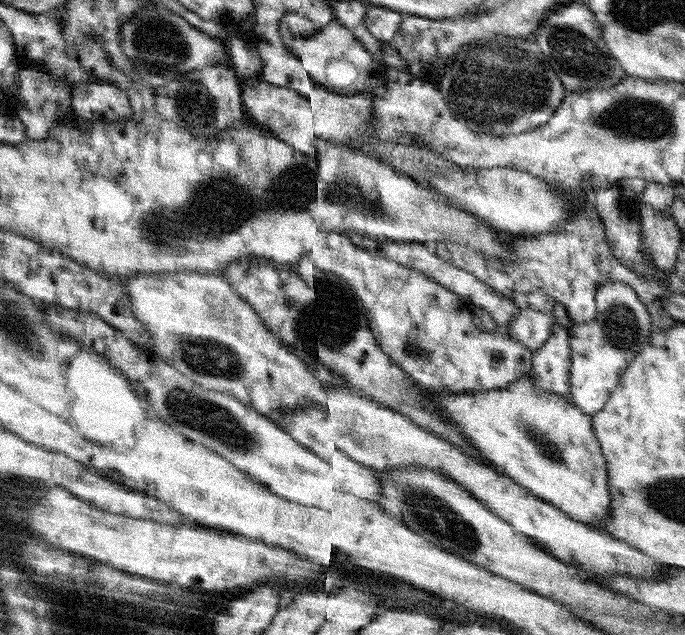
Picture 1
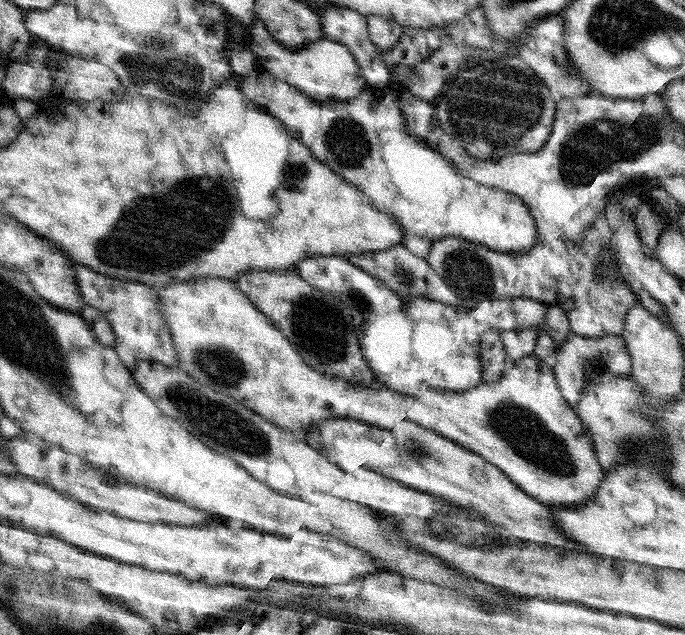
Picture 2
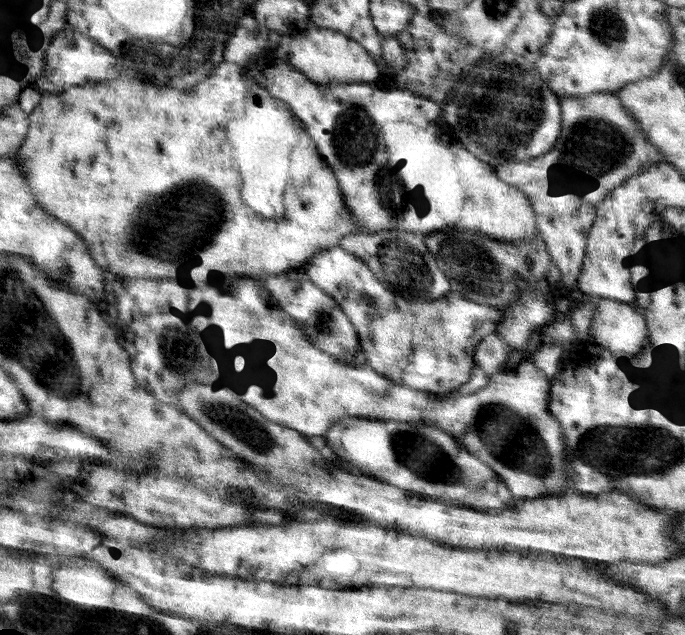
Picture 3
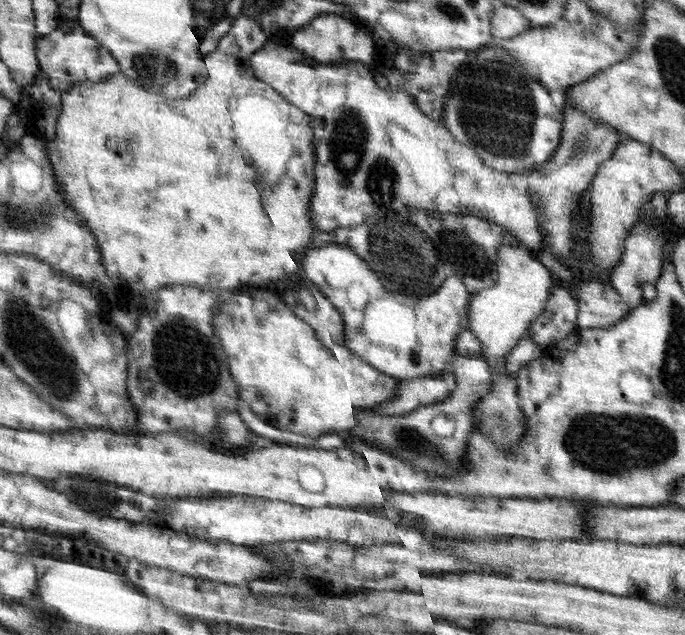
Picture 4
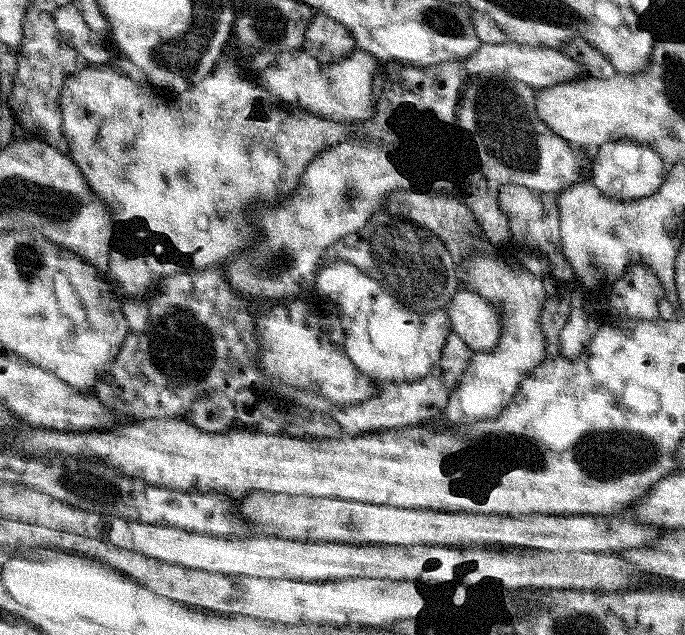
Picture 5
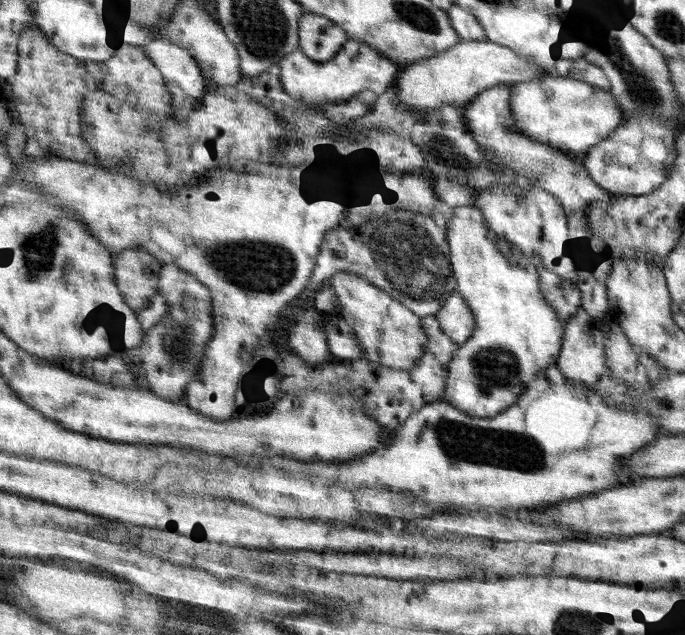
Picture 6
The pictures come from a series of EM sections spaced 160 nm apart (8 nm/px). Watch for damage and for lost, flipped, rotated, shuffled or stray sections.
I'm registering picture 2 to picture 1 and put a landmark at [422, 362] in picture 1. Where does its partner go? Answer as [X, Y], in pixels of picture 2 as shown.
[417, 379]

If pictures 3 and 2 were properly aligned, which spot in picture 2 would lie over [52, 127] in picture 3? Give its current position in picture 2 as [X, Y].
[47, 133]

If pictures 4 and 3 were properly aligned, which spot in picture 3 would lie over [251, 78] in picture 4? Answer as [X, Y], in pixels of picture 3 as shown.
[255, 87]

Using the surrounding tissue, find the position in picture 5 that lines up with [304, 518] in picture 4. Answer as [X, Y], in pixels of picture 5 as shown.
[300, 509]

